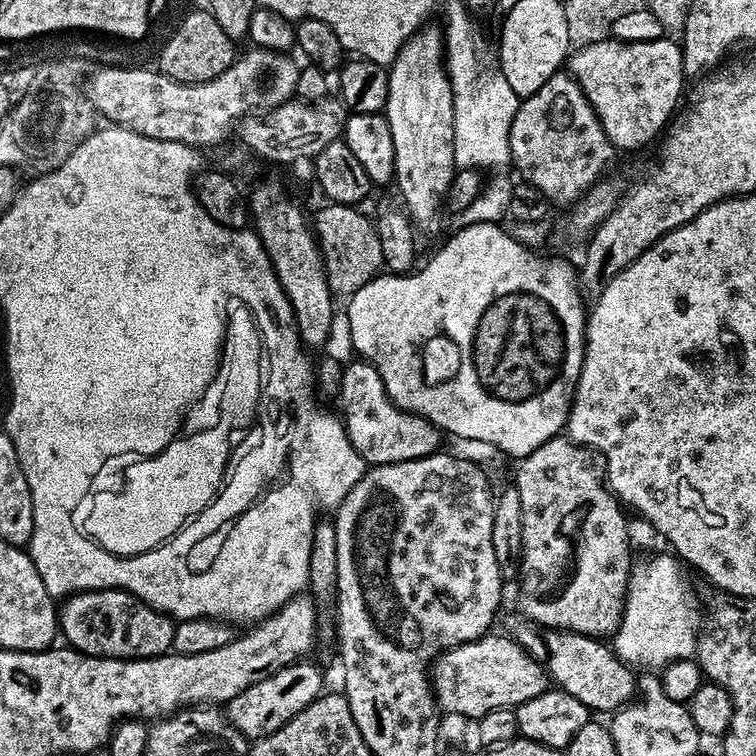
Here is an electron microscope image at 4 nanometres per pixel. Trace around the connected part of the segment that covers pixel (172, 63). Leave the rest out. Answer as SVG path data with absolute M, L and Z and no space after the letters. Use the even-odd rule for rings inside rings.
M192 12L173 30L172 37L165 42L164 49L160 52L158 71L163 76L183 84L210 82L238 59L236 48L237 45L226 34L226 30L218 26L211 12Z

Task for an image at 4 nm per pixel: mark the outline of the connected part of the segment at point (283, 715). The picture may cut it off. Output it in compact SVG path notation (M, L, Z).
M297 662L278 670L270 678L262 678L262 682L254 682L254 686L246 686L242 694L229 700L226 705L226 715L233 728L238 729L241 736L255 742L274 734L294 714L306 710L306 706L313 704L325 691L324 676L316 664Z

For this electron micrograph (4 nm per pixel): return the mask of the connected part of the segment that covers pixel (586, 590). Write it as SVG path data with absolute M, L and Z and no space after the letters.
M561 434L548 440L538 450L519 461L520 469L516 472L514 487L522 498L522 552L518 565L518 581L520 580L520 608L525 620L533 620L544 628L565 628L567 632L577 632L583 636L597 638L611 637L619 630L623 620L624 602L627 598L628 580L631 578L634 557L632 558L632 544L628 541L628 520L625 509L619 500L609 490L605 477L608 475L608 463L601 452L597 452L585 445L576 444Z

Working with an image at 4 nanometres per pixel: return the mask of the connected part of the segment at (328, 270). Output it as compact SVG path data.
M351 204L323 205L314 212L314 231L316 243L320 245L320 253L324 259L324 272L328 275L330 290L337 297L353 296L358 289L366 286L376 276L381 275L385 262L382 252L382 242L376 233L375 223L360 213L359 207Z

